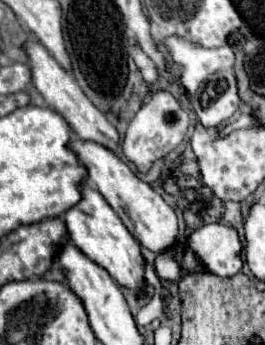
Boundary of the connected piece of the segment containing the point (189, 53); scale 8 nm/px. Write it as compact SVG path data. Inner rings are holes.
M169 37L165 39L165 49L169 53L171 63L181 65L181 77L179 85L193 95L199 87L199 83L215 73L215 71L225 71L233 67L235 55L229 45L217 47L217 49L203 49L199 45L193 45L181 37Z

